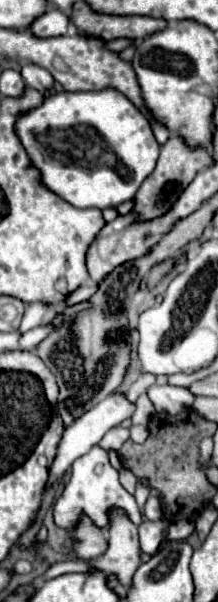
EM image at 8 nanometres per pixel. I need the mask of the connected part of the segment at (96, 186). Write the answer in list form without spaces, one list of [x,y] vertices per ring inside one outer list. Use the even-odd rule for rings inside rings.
[[[117,90],[99,92],[57,92],[39,108],[19,116],[17,136],[31,162],[41,172],[41,182],[77,208],[109,208],[133,200],[141,182],[153,172],[159,158],[159,144],[151,132],[149,120]]]

